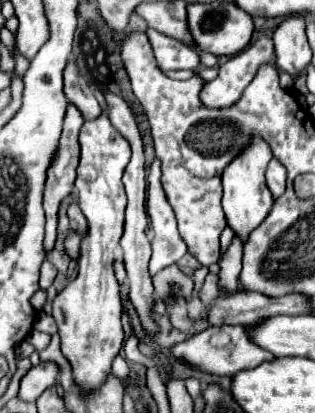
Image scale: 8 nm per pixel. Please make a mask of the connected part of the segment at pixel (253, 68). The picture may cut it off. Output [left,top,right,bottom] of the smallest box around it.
[200,37,274,109]

